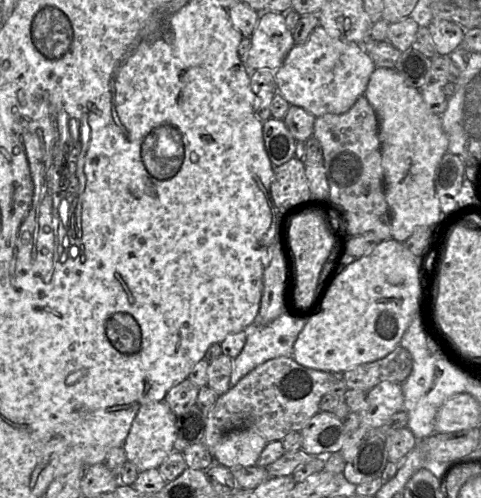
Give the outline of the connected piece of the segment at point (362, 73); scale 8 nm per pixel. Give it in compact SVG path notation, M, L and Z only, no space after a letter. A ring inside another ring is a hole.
M318 25L305 42L293 46L274 75L277 94L290 105L319 117L347 112L364 95L375 69L370 54L363 51L358 43L333 38Z

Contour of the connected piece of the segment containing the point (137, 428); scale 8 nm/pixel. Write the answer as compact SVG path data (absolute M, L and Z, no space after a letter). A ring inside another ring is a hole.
M151 401L143 404L129 429L127 437L122 445L125 451L127 461L134 464L138 471L149 469L158 469L163 460L174 450L174 442L176 438L176 415L164 401Z

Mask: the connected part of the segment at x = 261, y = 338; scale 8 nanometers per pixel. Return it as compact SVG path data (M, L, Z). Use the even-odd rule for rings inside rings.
M293 310L289 315L282 314L267 324L258 324L255 320L253 324L248 326L244 330L246 335L245 345L241 353L233 359L231 386L237 384L249 372L268 360L279 357L292 357L294 343L308 318L312 316L314 315L306 315Z

